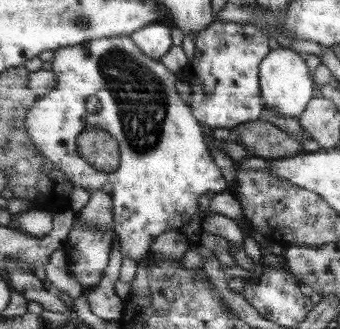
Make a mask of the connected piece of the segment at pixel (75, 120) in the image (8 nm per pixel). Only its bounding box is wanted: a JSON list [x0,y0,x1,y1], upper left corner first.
[26,35,229,262]

